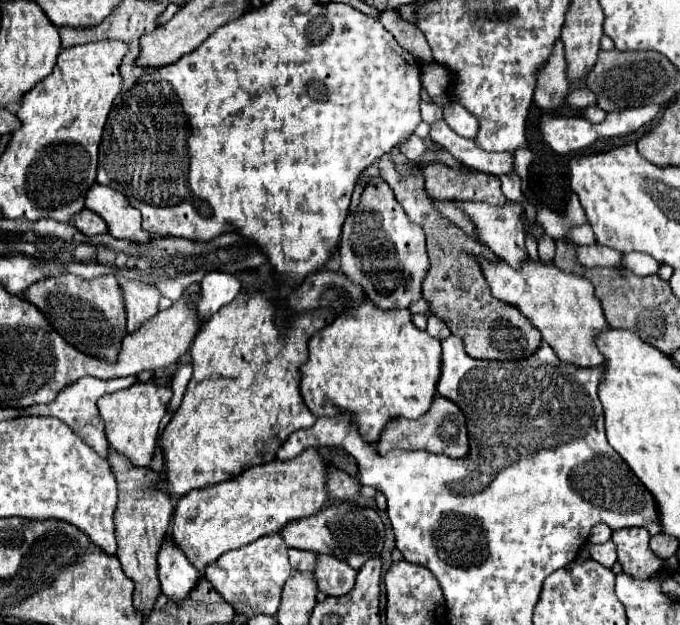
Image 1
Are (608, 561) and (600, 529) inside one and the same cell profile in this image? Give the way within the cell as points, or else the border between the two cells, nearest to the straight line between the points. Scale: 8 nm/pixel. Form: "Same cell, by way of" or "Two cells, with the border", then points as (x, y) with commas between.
Two cells, with the border (587, 542), (593, 544), (604, 544), (605, 542), (608, 542), (610, 539), (612, 539)

